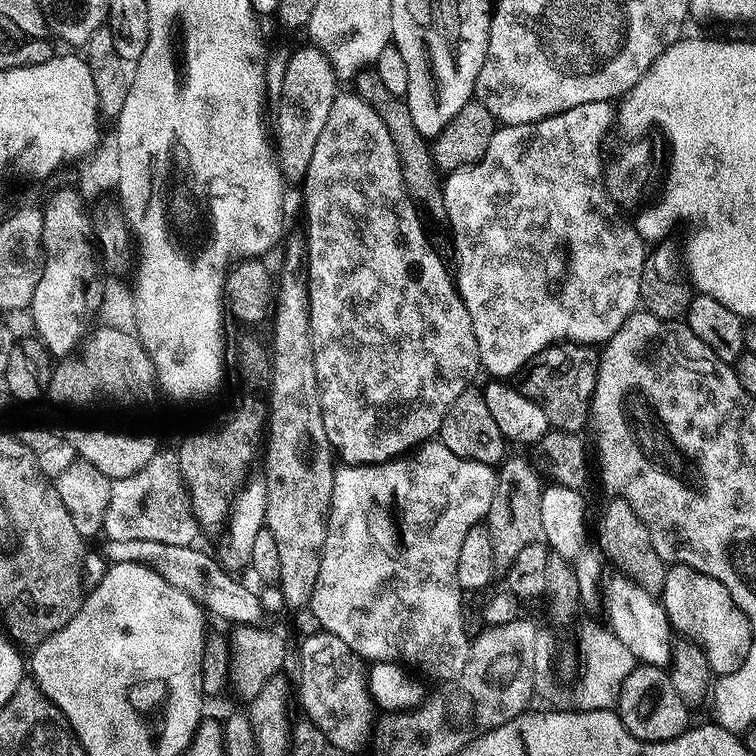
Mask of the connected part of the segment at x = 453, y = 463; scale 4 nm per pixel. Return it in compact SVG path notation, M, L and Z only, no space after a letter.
M428 442L419 449L420 457L416 460L416 468L424 472L424 481L420 484L420 476L412 472L407 459L393 458L384 464L353 464L340 466L333 474L332 502L328 508L325 530L324 552L321 554L321 568L318 570L317 581L314 582L310 608L318 616L323 631L334 634L350 646L368 662L399 662L413 669L421 668L428 676L437 676L443 682L451 681L463 672L468 664L468 656L472 652L470 632L464 629L464 616L460 613L460 595L462 589L458 582L458 554L462 551L462 541L475 524L481 523L490 510L490 502L494 502L494 490L498 472L491 464L474 462L466 458L458 458L446 446L439 442Z

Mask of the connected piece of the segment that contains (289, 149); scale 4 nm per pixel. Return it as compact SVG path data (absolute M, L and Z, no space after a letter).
M307 46L291 53L283 81L281 97L274 104L274 151L285 181L300 186L310 166L310 158L314 158L314 142L318 142L318 134L322 134L322 126L326 126L326 114L338 95L338 79L322 50Z

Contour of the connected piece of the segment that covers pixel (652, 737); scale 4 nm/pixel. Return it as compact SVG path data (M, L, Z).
M637 663L632 673L622 682L618 701L618 715L621 722L634 734L634 738L646 740L649 744L673 740L688 731L688 708L685 697L674 690L671 675L658 665Z

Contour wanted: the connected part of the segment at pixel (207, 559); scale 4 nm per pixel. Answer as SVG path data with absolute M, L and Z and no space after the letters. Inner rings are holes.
M122 538L122 541L124 544L120 544L120 564L141 564L154 570L154 574L166 578L170 586L178 586L178 590L194 598L194 602L205 613L213 612L214 615L229 620L229 625L261 623L259 598L246 585L239 584L227 567L221 564L220 568L219 562L210 553L203 552L200 546L170 546L162 542L150 542L147 538Z

